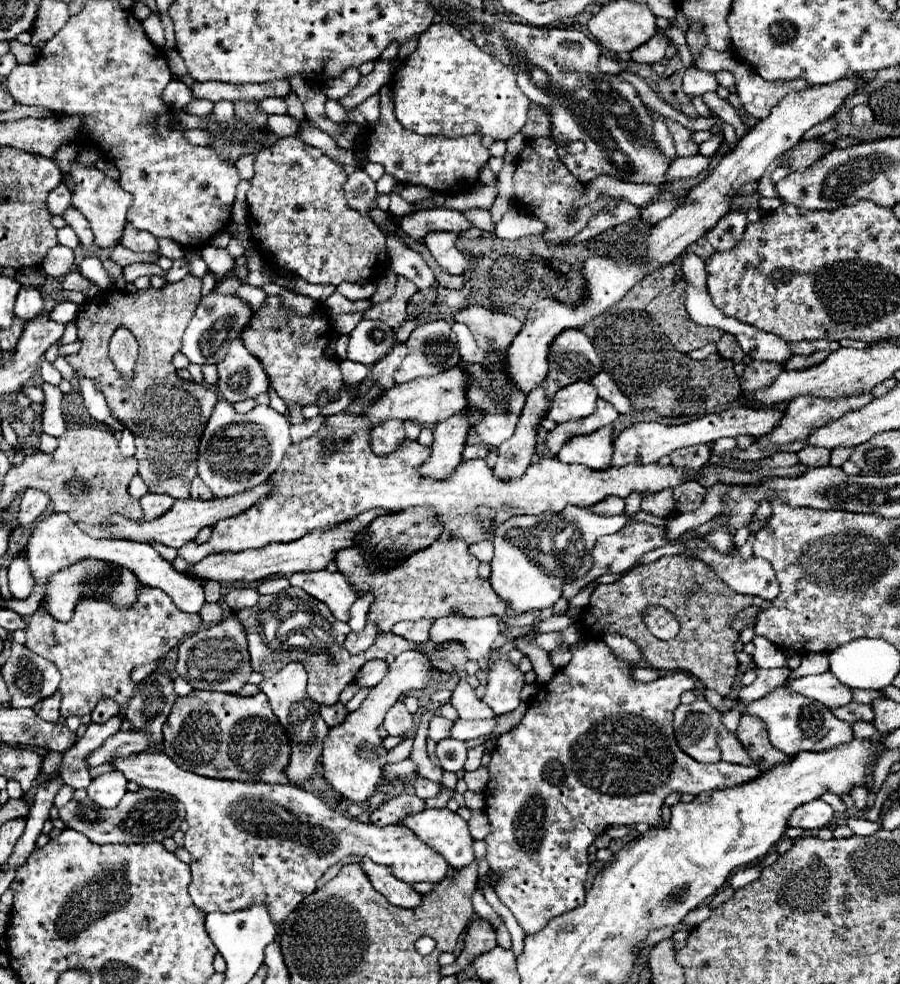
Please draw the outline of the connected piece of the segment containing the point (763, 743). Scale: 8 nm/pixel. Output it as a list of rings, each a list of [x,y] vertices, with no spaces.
[[[743,715],[741,723],[737,727],[737,737],[741,739],[743,747],[747,749],[747,753],[751,755],[753,763],[761,769],[761,771],[771,771],[775,765],[779,763],[787,763],[791,761],[789,755],[785,755],[783,751],[775,749],[769,743],[767,731],[763,727],[763,721],[759,717],[753,715]]]

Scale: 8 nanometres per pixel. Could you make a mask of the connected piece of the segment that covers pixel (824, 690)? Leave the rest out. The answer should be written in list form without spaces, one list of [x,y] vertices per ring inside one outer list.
[[[831,671],[821,673],[821,675],[801,677],[801,679],[789,681],[787,685],[805,697],[817,699],[827,709],[837,709],[837,707],[849,705],[853,701],[853,689],[839,683],[839,679]]]

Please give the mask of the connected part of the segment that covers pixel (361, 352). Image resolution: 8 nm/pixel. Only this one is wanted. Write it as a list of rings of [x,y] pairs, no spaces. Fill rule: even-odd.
[[[363,319],[349,335],[347,357],[367,367],[375,365],[395,343],[395,331],[385,323]]]

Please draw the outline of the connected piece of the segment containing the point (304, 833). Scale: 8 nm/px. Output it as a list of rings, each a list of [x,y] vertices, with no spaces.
[[[143,751],[131,753],[127,757],[115,757],[111,761],[113,769],[121,771],[127,781],[137,783],[139,787],[159,789],[173,797],[177,797],[187,811],[189,831],[185,833],[185,849],[191,853],[191,873],[193,881],[189,887],[189,895],[193,903],[211,913],[231,913],[243,907],[251,907],[251,903],[267,903],[271,915],[277,923],[283,923],[287,915],[315,891],[315,883],[319,877],[335,865],[339,859],[347,855],[369,855],[375,863],[391,869],[393,877],[413,885],[413,883],[439,883],[447,871],[447,861],[429,845],[417,839],[413,831],[399,825],[375,827],[373,823],[363,823],[353,817],[345,817],[325,805],[313,793],[307,793],[295,785],[271,785],[271,783],[239,783],[227,779],[209,779],[195,775],[177,767],[163,751]]]

